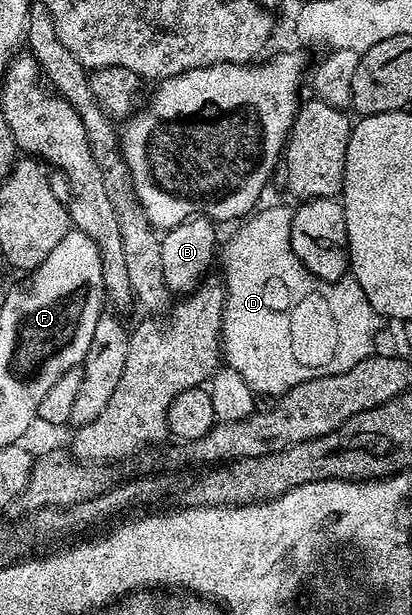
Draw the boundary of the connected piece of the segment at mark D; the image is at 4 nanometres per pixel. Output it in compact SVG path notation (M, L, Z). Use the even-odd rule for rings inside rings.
M291 205L257 209L235 227L236 235L225 246L223 243L218 254L219 261L224 261L224 311L220 329L222 358L231 370L246 380L251 390L265 396L285 394L306 380L346 372L354 368L354 364L371 358L374 353L372 341L382 325L380 314L370 300L366 300L366 292L362 292L351 276L338 282L327 282L314 277L302 260L298 260L290 240L293 213Z

